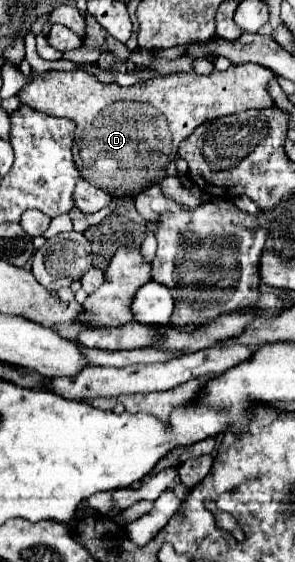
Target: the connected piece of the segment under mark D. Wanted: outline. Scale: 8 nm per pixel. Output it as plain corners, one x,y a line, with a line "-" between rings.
231,64
227,72
215,70
209,76
195,72
169,74
129,88
101,84
81,70
47,70
31,78
17,96
21,106
73,120
73,160
81,176
113,198
125,198
137,196
143,188
165,178
169,162
177,156
179,142
191,136
199,124
225,114
275,106
267,92
271,80
275,80
275,74
259,64

